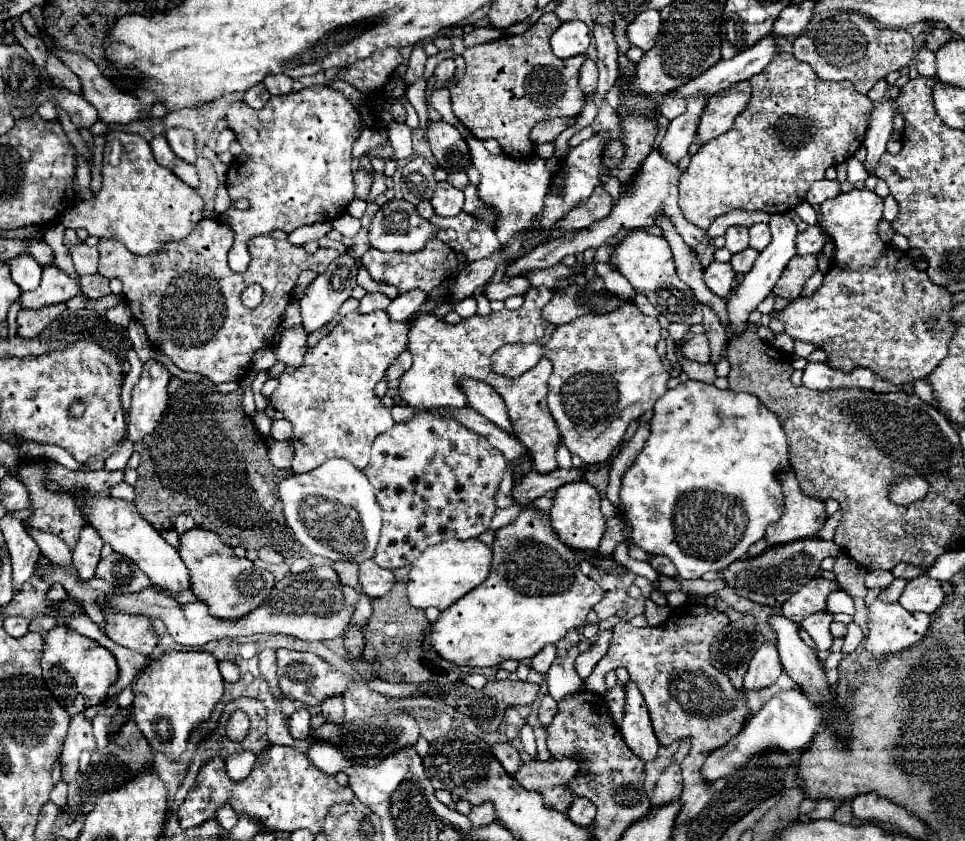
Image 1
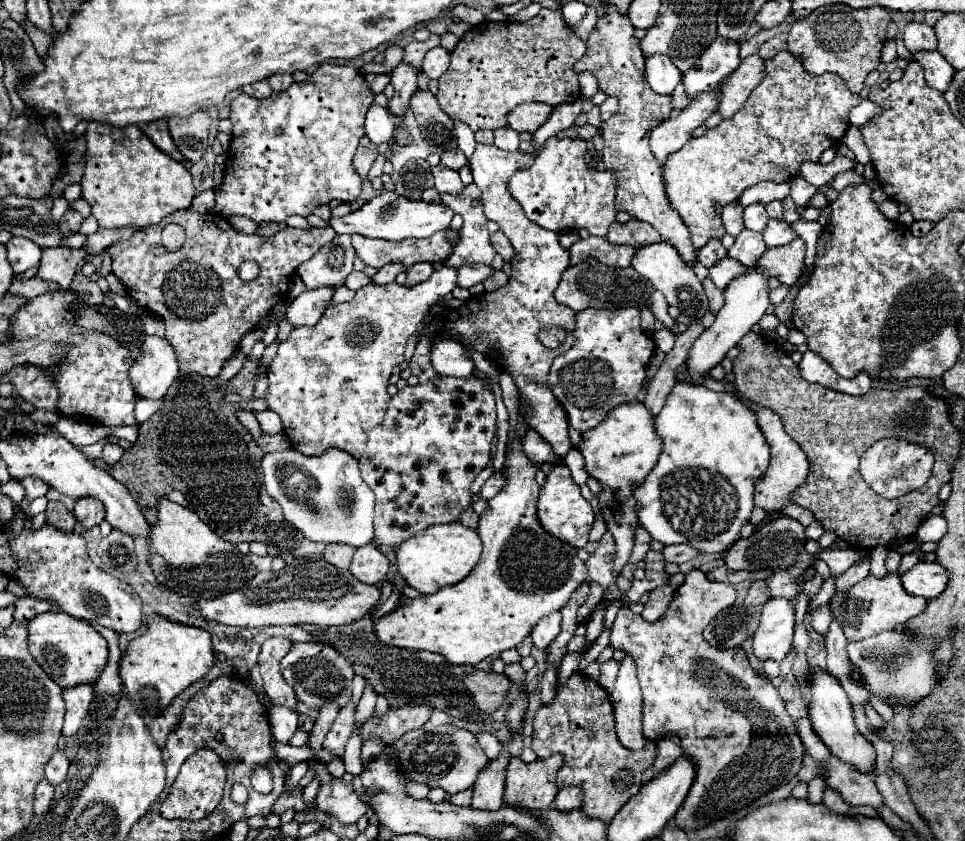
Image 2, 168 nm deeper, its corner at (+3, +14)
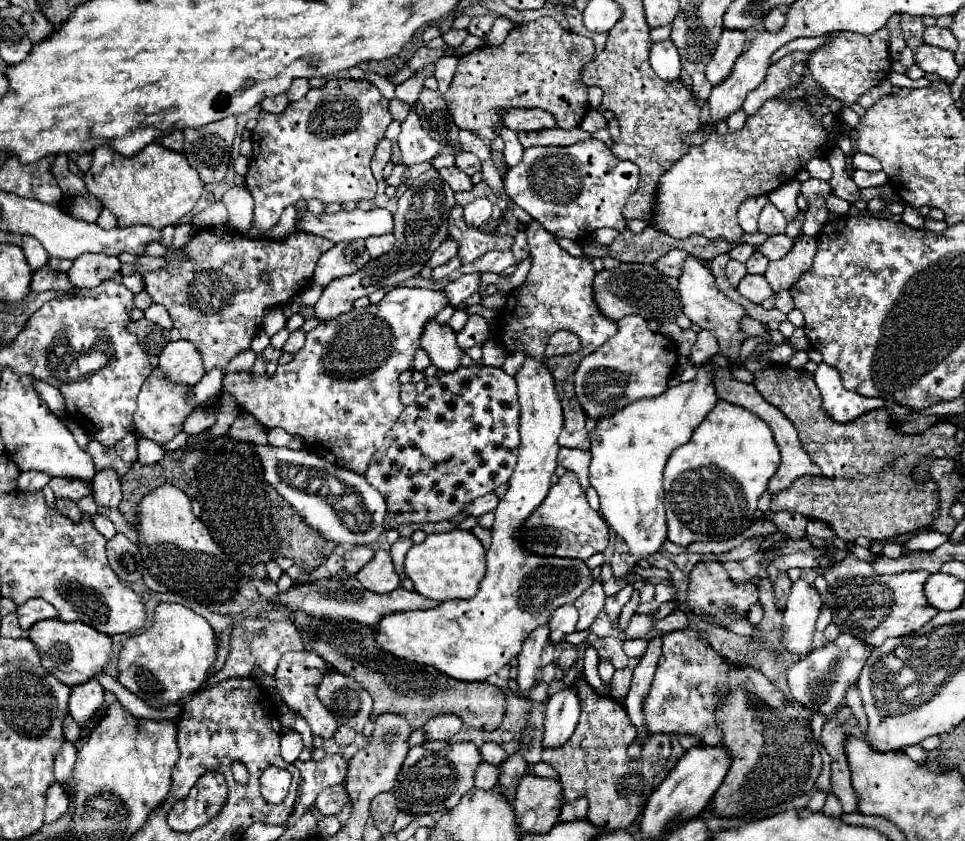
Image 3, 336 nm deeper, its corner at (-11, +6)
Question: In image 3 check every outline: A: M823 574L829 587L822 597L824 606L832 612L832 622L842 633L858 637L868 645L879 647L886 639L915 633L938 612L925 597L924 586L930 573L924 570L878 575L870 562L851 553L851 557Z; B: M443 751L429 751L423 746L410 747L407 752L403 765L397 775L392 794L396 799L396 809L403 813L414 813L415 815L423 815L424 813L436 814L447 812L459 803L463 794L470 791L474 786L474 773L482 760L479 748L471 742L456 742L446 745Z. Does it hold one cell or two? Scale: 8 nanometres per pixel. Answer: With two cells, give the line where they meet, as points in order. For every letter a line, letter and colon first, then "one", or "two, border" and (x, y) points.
A: one
B: one

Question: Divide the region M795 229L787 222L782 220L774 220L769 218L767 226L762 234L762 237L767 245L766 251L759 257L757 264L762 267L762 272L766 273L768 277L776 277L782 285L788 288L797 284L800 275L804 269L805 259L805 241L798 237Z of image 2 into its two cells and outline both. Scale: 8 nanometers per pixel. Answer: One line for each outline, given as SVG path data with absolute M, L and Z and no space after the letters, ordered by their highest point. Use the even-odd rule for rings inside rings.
M769 218L762 237L767 248L771 248L791 243L793 239L798 237L795 232L795 229L787 221Z
M796 237L791 243L766 249L757 264L768 277L776 277L782 285L793 287L803 273L805 247L805 241Z

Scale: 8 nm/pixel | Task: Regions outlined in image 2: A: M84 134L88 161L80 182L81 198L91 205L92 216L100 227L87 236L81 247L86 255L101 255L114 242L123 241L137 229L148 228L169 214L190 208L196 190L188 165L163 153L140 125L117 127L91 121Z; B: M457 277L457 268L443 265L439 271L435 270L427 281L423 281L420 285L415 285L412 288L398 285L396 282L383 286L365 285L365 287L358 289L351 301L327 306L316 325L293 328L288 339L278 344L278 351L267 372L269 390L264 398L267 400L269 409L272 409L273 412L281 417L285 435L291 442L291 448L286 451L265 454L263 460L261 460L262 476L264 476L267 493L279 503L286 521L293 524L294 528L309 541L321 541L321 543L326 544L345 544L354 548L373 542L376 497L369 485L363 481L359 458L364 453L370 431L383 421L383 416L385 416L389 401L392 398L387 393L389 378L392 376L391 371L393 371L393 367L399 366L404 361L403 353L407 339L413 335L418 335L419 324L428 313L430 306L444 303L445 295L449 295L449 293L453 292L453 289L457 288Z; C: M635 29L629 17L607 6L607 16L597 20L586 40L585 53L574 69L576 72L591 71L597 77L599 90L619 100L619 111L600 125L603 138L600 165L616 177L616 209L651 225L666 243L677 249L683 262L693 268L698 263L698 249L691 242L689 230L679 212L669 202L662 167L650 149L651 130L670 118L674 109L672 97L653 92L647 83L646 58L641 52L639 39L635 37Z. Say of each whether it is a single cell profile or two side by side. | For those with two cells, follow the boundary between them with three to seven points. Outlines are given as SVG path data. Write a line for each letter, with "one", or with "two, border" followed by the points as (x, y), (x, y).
A: two, border (100, 228), (131, 227), (136, 229)
B: two, border (291, 448), (307, 455), (319, 455), (329, 447), (336, 447), (358, 458)
C: one

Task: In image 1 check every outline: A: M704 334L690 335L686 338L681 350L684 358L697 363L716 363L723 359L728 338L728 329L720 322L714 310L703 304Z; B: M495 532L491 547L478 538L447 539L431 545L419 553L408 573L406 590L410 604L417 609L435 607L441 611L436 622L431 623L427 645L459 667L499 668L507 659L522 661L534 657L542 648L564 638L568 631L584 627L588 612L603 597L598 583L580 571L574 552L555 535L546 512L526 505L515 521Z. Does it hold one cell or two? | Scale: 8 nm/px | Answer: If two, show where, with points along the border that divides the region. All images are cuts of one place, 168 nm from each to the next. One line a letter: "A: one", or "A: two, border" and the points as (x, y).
A: two, border (702, 334), (708, 341), (710, 361)
B: two, border (491, 547), (490, 570), (485, 579), (478, 586), (472, 588), (456, 602), (441, 611)

